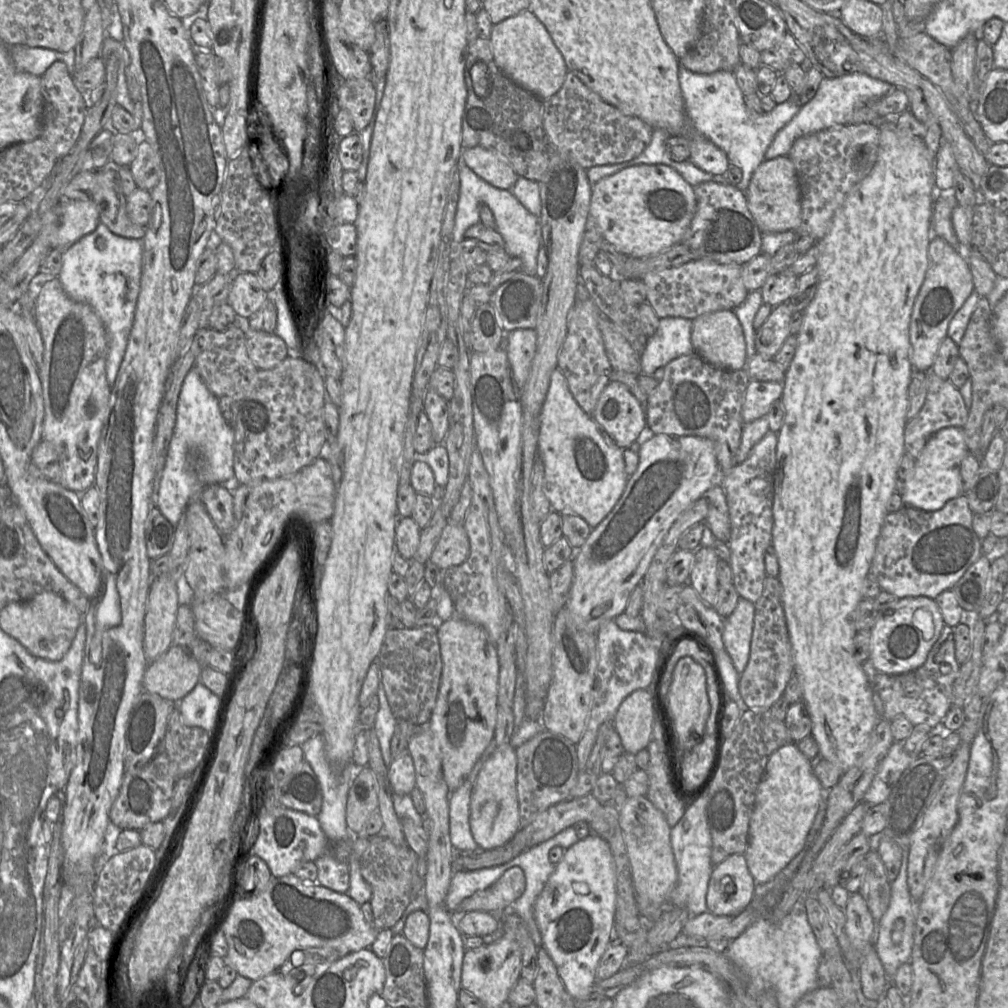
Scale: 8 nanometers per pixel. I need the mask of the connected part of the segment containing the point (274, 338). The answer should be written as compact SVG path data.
M246 328L246 348L251 361L258 369L269 370L279 365L287 356L294 354L289 352L284 340L275 333L254 331Z

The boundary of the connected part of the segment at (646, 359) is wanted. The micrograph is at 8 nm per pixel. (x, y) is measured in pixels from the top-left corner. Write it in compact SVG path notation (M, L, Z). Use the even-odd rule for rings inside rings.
M682 317L661 318L640 357L641 374L652 376L658 368L664 368L675 358L694 353L692 324L692 320Z

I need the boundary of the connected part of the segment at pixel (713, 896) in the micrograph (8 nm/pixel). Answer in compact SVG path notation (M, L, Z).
M733 854L716 865L709 879L706 895L707 912L716 916L730 916L746 909L754 896L756 882L750 874L744 854Z

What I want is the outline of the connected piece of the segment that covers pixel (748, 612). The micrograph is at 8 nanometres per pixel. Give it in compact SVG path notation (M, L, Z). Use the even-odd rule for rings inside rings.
M740 596L734 611L724 619L724 647L739 675L749 661L754 616L755 604Z

